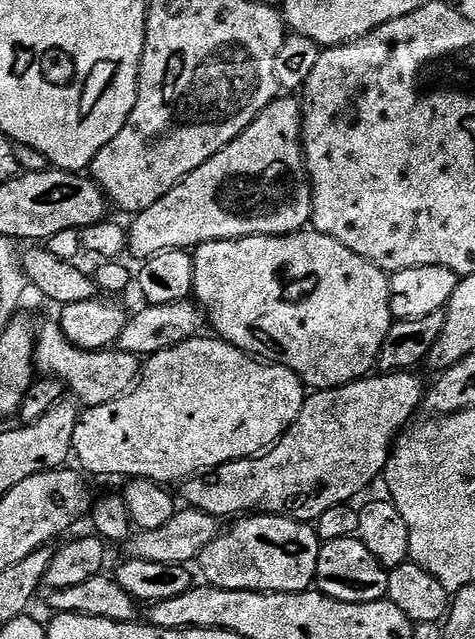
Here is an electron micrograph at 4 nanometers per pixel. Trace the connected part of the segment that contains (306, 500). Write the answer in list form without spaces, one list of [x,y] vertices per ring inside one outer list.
[[[410,371],[374,373],[343,387],[307,394],[294,424],[265,453],[253,459],[237,459],[225,463],[185,480],[180,487],[186,498],[185,506],[209,515],[218,511],[231,511],[234,517],[242,517],[247,513],[262,512],[268,515],[287,515],[290,519],[316,521],[320,513],[332,509],[332,505],[350,503],[361,491],[368,490],[377,479],[379,482],[390,459],[391,450],[403,434],[402,426],[420,411],[423,403],[424,383],[422,387],[421,381]]]

